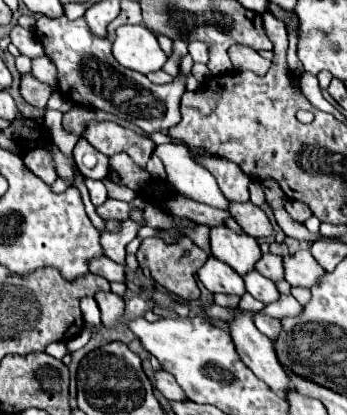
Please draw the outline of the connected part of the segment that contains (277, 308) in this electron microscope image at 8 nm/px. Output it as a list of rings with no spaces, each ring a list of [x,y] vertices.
[[[281,295],[279,301],[267,305],[263,309],[265,315],[271,315],[271,317],[277,317],[277,319],[283,319],[283,317],[291,317],[295,313],[301,311],[301,305],[291,297],[291,295]]]

